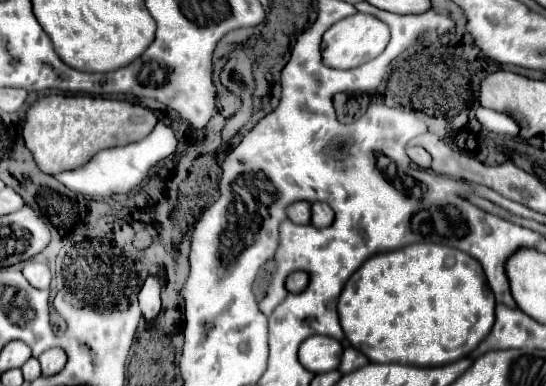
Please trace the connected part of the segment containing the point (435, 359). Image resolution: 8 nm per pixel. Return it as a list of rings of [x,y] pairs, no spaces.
[[[416,243],[370,257],[348,279],[338,301],[338,315],[350,345],[360,349],[372,363],[432,367],[458,361],[474,351],[492,331],[494,305],[494,293],[488,289],[484,271],[474,257],[446,245]]]

